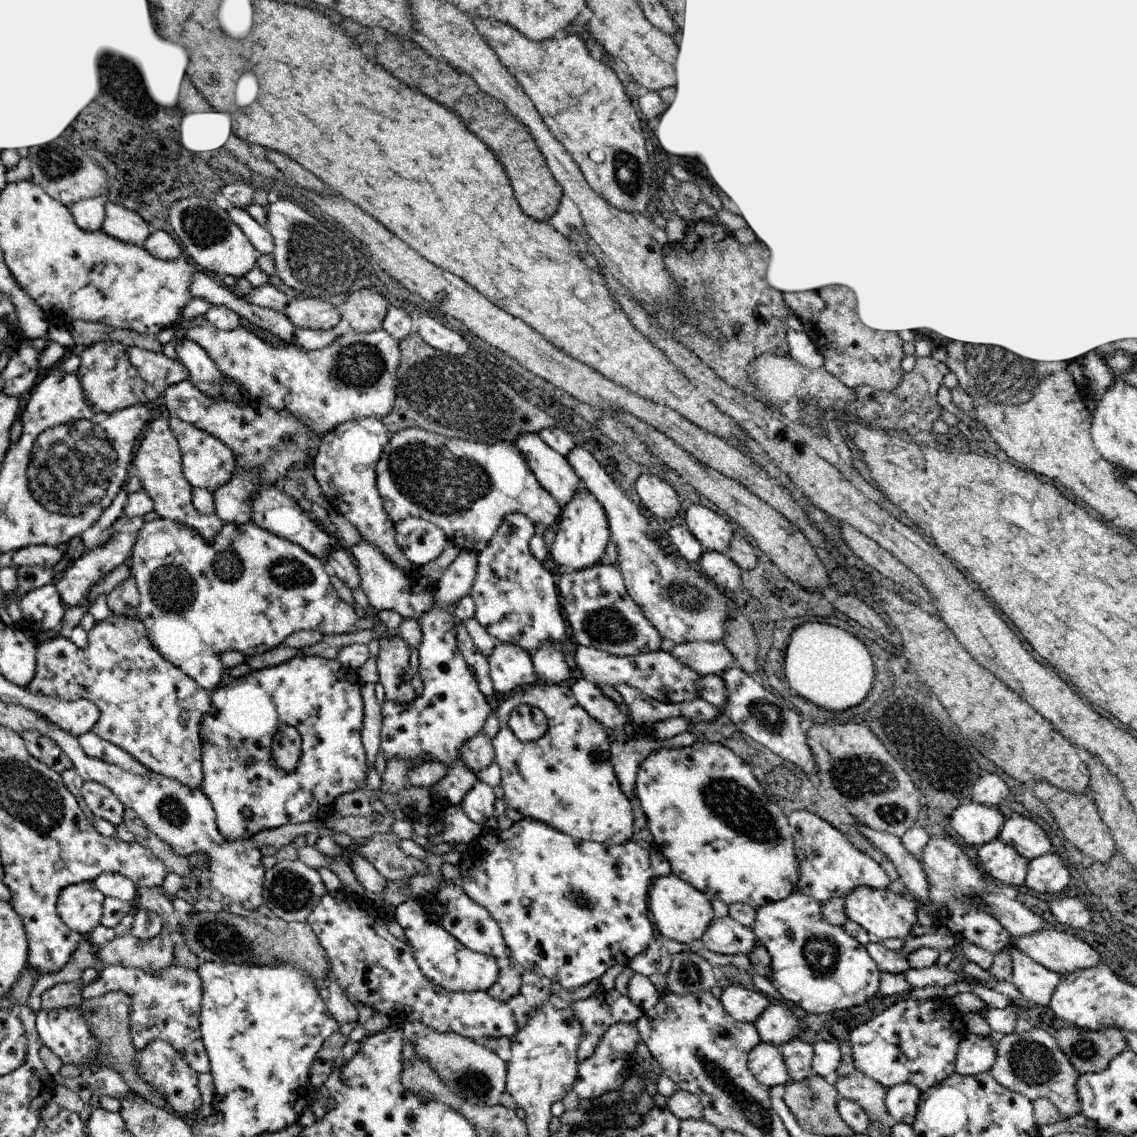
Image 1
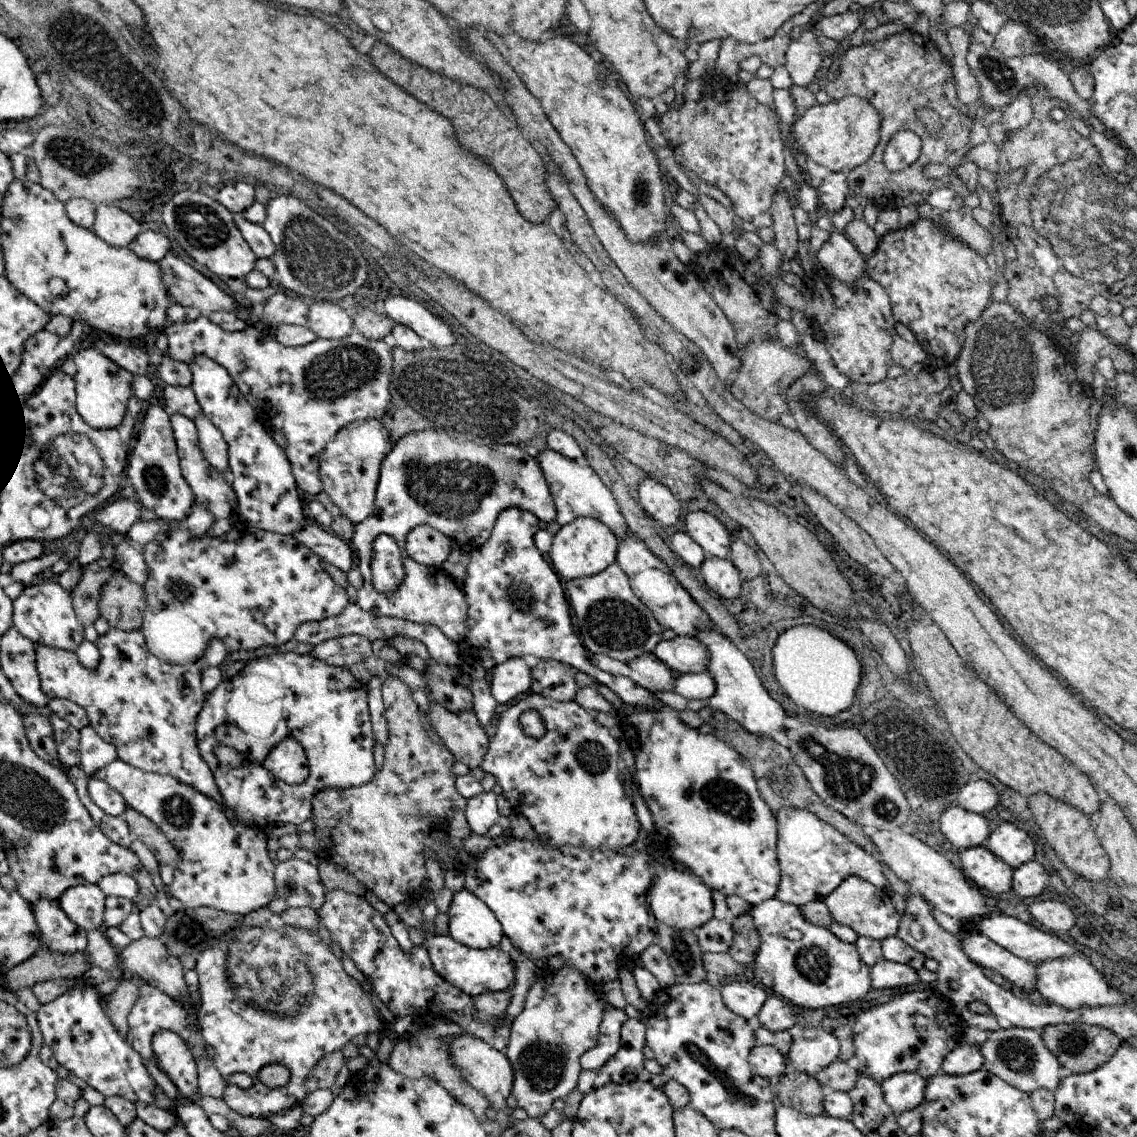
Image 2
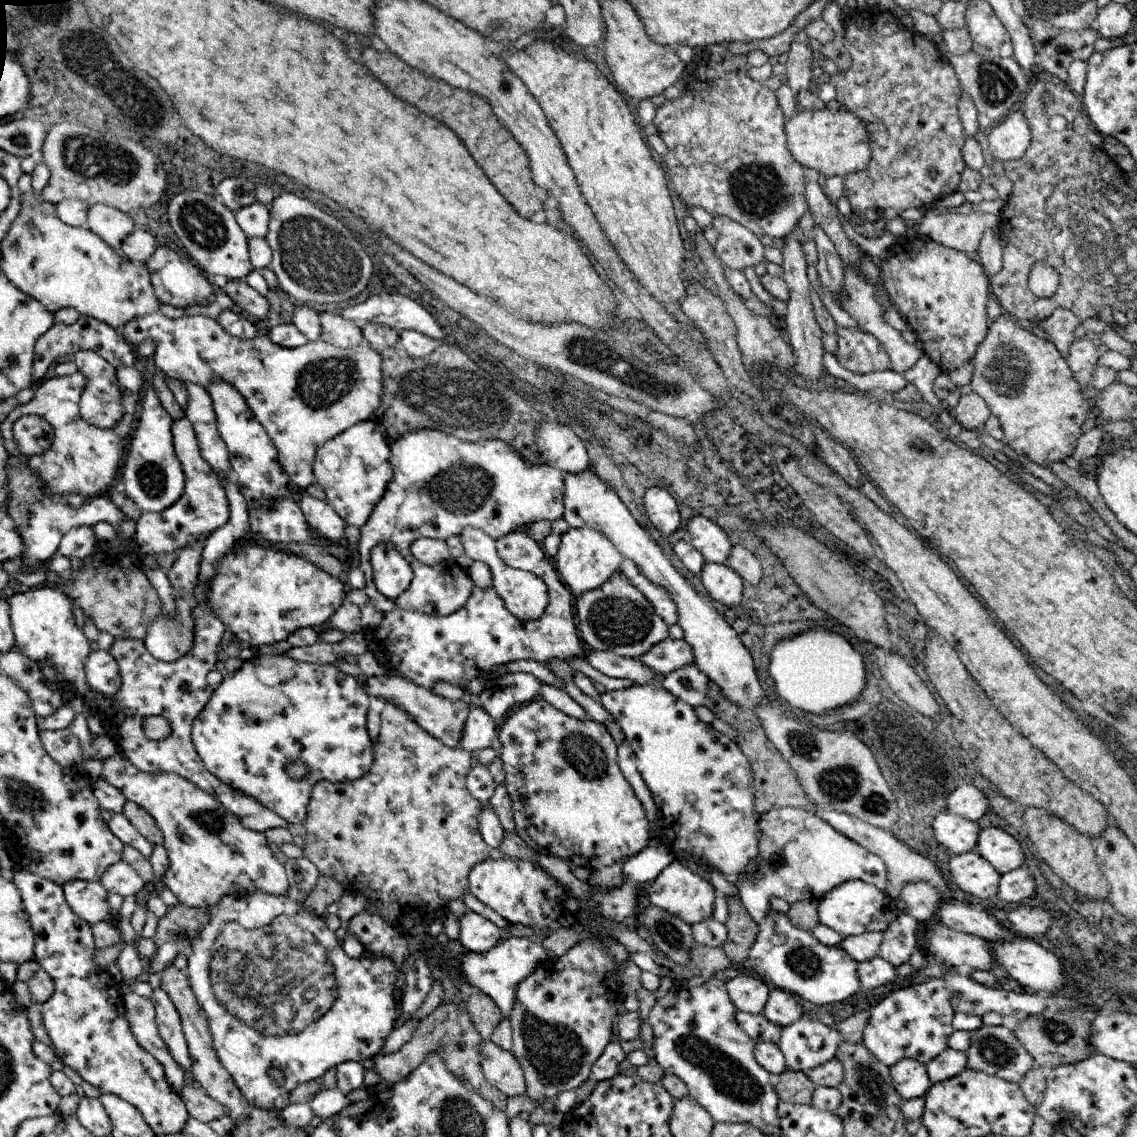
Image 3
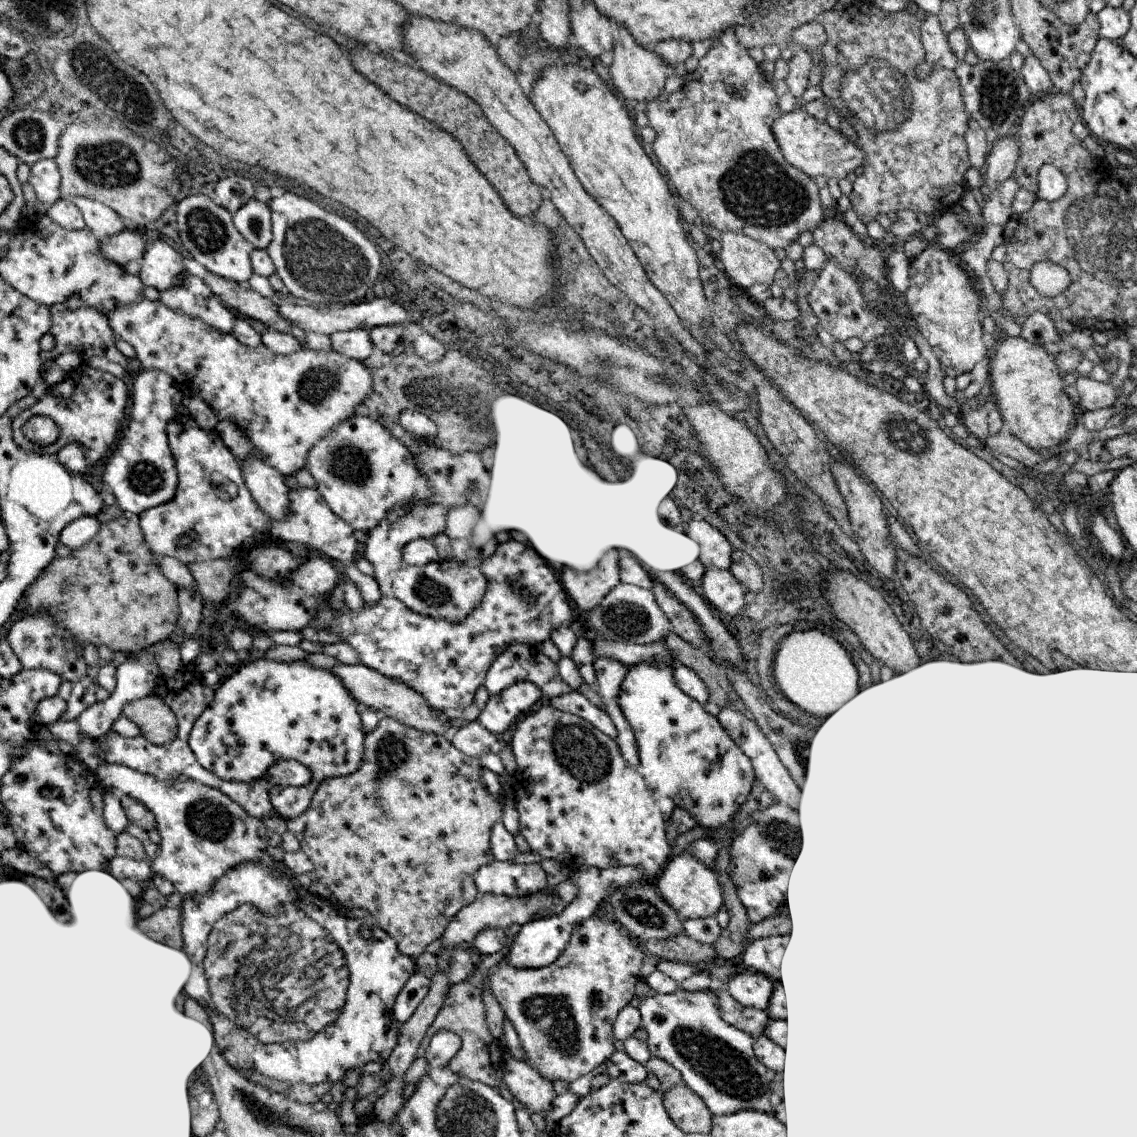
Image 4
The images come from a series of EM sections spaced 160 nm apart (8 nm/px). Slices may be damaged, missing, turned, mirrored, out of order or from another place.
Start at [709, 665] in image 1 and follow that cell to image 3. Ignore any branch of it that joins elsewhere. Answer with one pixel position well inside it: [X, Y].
[673, 654]

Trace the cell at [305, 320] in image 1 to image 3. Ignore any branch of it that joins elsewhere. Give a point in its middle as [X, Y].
[337, 332]

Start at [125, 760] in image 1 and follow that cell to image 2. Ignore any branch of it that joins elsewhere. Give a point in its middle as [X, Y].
[95, 754]

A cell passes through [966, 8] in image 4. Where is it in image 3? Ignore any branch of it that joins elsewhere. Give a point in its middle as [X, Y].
[983, 24]

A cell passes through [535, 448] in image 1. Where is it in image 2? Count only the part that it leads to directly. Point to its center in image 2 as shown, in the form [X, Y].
[578, 491]

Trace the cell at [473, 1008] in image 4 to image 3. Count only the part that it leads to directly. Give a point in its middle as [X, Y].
[450, 1030]

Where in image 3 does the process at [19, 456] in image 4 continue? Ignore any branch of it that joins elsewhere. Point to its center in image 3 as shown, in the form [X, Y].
[42, 520]

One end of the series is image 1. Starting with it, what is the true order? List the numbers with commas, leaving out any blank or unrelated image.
1, 2, 3, 4

